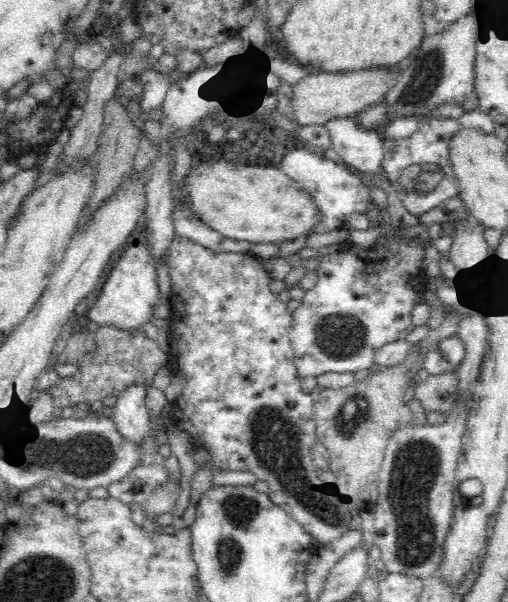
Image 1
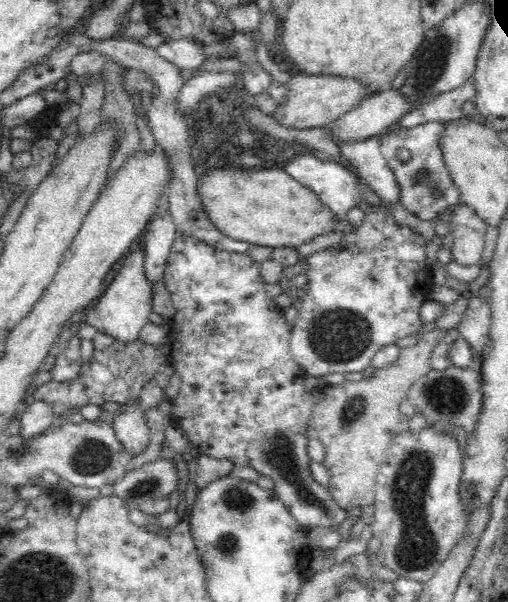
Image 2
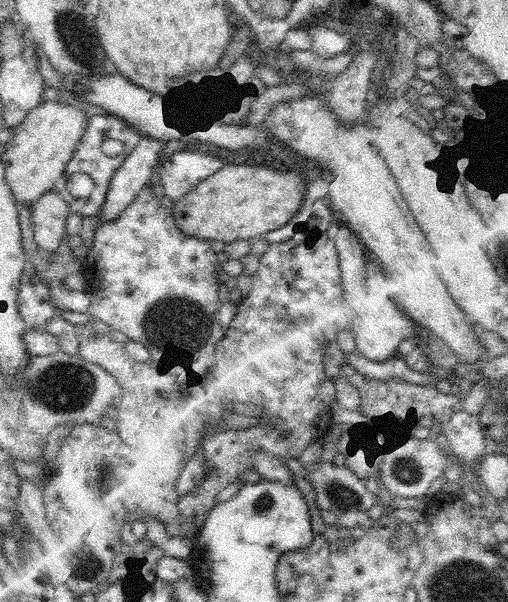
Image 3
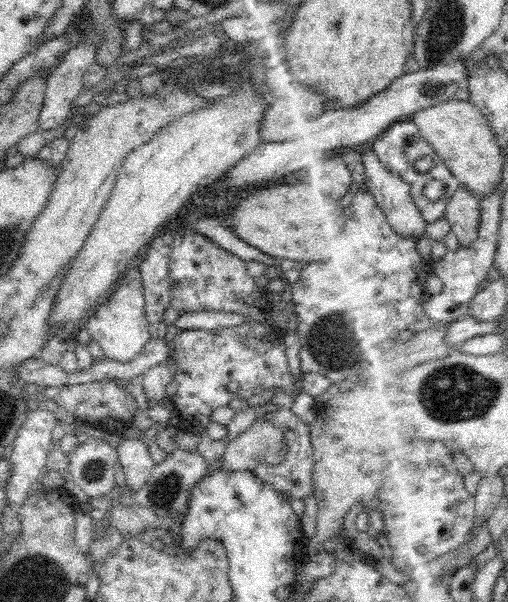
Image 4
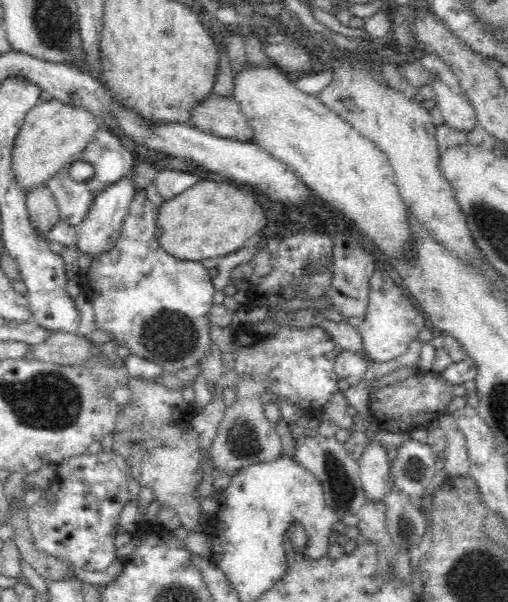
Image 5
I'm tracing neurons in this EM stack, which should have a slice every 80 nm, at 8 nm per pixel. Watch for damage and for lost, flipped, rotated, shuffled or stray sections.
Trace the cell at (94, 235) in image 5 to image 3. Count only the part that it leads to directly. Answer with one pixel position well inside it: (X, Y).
(132, 176)

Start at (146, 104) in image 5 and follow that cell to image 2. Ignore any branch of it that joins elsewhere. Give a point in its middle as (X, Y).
(362, 20)

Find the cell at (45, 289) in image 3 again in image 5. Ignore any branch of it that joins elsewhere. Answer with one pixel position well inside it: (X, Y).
(0, 297)

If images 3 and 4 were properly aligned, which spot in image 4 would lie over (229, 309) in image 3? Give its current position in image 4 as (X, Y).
(288, 325)

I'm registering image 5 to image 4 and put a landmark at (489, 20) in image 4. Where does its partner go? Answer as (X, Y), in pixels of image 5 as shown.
(16, 26)

